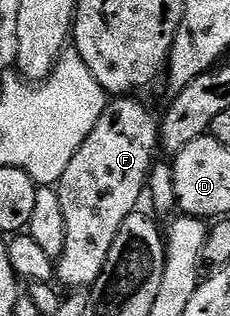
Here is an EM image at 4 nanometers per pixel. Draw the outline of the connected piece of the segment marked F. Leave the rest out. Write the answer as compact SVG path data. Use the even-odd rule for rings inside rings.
M127 94L107 103L100 114L96 126L92 126L92 134L84 138L80 150L68 162L68 170L57 182L56 191L60 198L60 210L64 210L64 250L56 261L56 276L70 288L86 288L97 285L100 274L104 270L104 262L108 262L108 250L112 250L112 242L116 242L116 234L128 218L144 200L148 188L150 170L155 163L154 151L160 148L160 120L157 115L146 112L144 105L133 95Z

